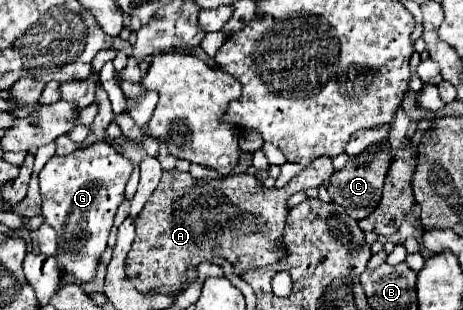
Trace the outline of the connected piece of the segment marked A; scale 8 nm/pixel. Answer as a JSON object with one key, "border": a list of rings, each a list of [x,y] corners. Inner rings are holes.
{"border":[[[327,156],[315,158],[315,162],[279,190],[259,186],[251,174],[193,180],[189,172],[163,172],[159,186],[135,218],[135,240],[127,254],[127,278],[139,292],[165,290],[163,294],[175,294],[173,290],[181,284],[189,266],[197,266],[215,256],[227,258],[239,276],[253,266],[277,262],[283,256],[281,236],[287,220],[287,198],[299,190],[323,184],[331,174],[333,162]]]}

